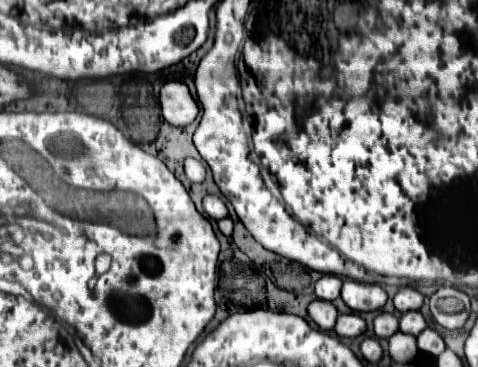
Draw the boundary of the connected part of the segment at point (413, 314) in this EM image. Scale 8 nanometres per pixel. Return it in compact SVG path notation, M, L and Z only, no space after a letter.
M408 311L400 317L400 331L402 333L410 333L410 335L418 337L424 327L428 327L428 323L420 311Z

